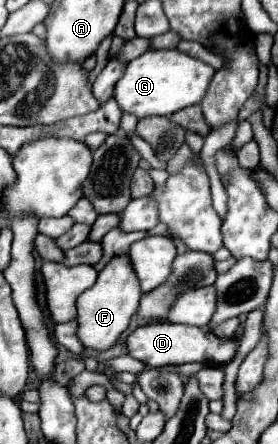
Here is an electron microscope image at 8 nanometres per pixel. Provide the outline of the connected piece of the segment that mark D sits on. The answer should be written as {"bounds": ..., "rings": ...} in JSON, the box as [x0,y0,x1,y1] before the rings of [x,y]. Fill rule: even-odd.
{"bounds":[127,321,237,367],"rings":[[[155,321],[147,323],[143,327],[137,327],[127,337],[127,351],[133,359],[143,361],[149,367],[165,367],[165,365],[183,365],[183,363],[201,363],[209,361],[211,365],[225,365],[233,359],[237,349],[235,339],[219,339],[213,333],[205,333],[199,327],[189,325],[175,325],[167,321]]]}

